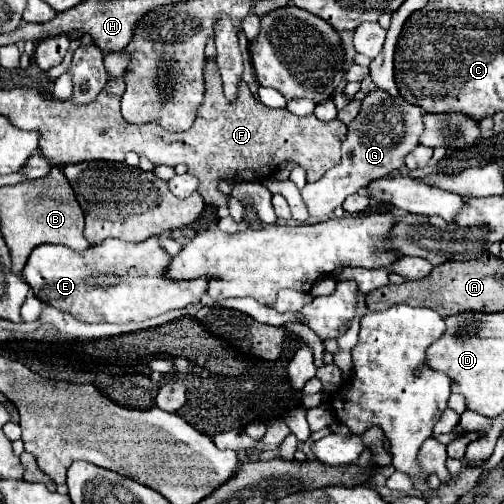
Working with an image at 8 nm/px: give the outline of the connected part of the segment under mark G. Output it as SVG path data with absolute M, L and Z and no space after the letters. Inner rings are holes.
M383 89L369 91L361 101L359 115L347 125L347 135L341 143L341 163L329 169L319 181L307 183L301 189L309 213L329 215L349 195L367 187L373 179L383 179L385 175L401 167L407 153L411 153L419 145L419 137L423 131L423 115L425 111L421 107L407 103L399 95L393 97Z

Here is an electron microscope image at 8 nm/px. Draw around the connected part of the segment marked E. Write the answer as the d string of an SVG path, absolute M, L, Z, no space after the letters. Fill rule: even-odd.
M149 237L139 243L107 239L101 245L89 247L87 251L73 251L65 245L41 245L33 249L33 253L29 255L29 263L25 265L23 277L39 301L53 305L63 313L71 313L79 321L129 323L129 321L145 321L175 309L185 309L187 305L197 305L201 297L207 293L209 277L189 279L189 281L169 279L167 275L169 263L171 263L171 255L161 247L159 237Z

